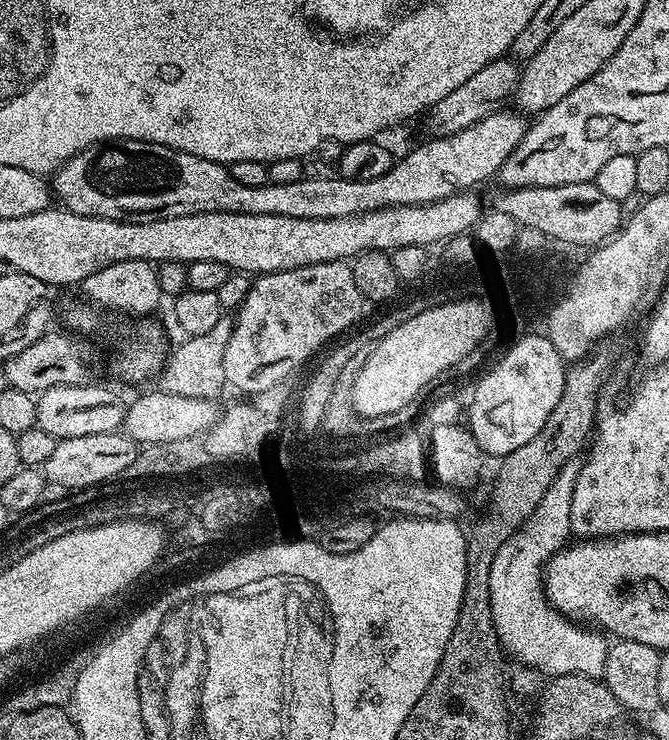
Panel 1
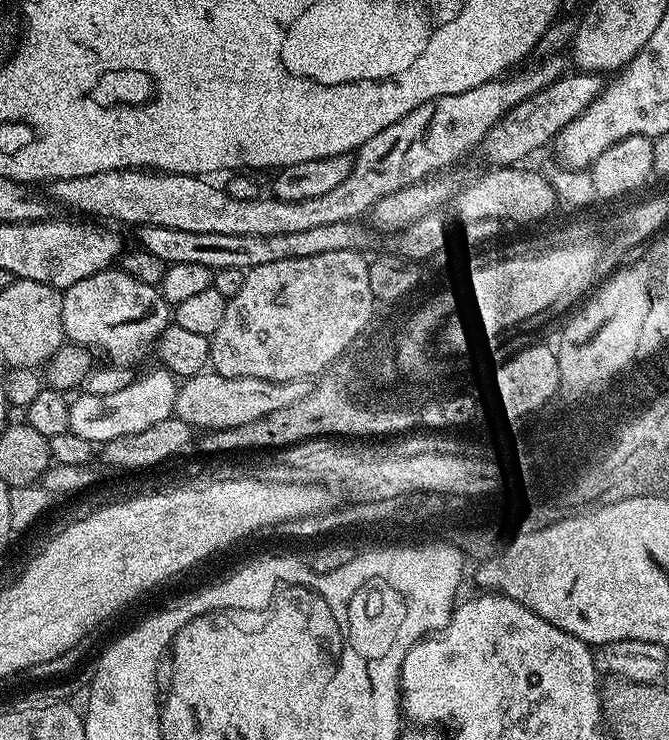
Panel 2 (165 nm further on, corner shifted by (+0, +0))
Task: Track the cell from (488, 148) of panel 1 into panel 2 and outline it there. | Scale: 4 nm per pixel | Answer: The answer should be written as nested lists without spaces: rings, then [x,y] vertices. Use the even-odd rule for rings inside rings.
[[[573,71],[565,74],[559,80],[538,90],[530,98],[518,102],[512,110],[502,117],[494,127],[486,134],[481,141],[478,152],[485,156],[492,166],[516,166],[527,158],[531,152],[539,150],[543,144],[548,145],[555,141],[556,135],[578,116],[590,102],[598,95],[602,87],[602,80],[599,75],[591,72]]]

